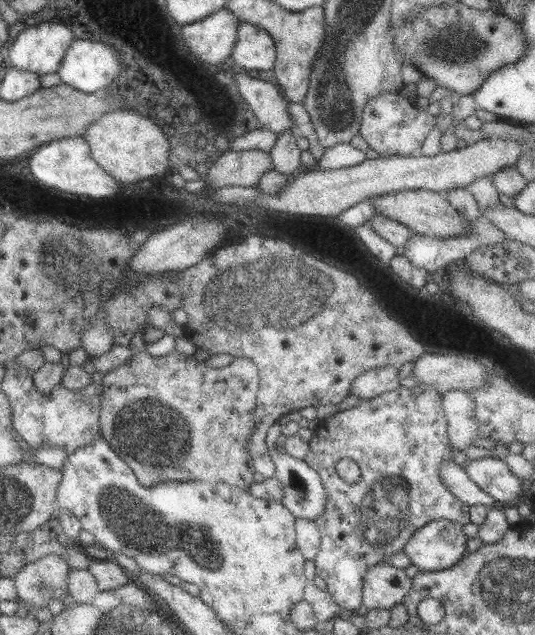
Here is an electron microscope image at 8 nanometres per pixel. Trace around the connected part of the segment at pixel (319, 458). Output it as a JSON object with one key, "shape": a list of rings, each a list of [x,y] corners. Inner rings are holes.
{"shape":[[[420,386],[420,389],[422,390],[420,394],[412,395],[410,390],[398,387],[384,394],[377,395],[372,399],[360,400],[351,409],[335,412],[312,430],[309,440],[309,450],[304,456],[304,461],[320,476],[325,491],[325,502],[322,513],[320,513],[319,518],[313,520],[319,531],[319,550],[313,559],[315,575],[320,576],[325,581],[327,585],[326,591],[331,595],[338,607],[345,609],[345,614],[350,614],[350,612],[359,609],[361,606],[361,587],[363,575],[366,573],[366,570],[369,567],[382,563],[389,555],[402,551],[403,545],[408,541],[408,538],[416,530],[419,530],[420,527],[433,520],[447,520],[448,522],[455,522],[462,526],[471,523],[469,521],[469,505],[462,503],[453,493],[450,493],[439,478],[439,465],[450,458],[451,446],[447,436],[447,419],[443,414],[441,395],[428,386]],[[344,457],[346,459],[352,459],[360,470],[360,479],[357,482],[351,483],[350,486],[336,482],[338,476],[334,470],[334,465],[338,463],[339,459],[344,459]]]}

